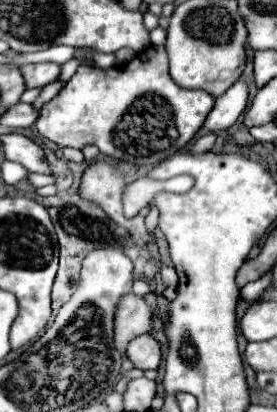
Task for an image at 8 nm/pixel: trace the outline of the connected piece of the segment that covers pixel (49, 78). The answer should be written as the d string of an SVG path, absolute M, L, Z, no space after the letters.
M42 62L42 64L28 64L20 68L24 82L28 88L42 88L50 82L54 82L60 74L60 66L54 62Z

